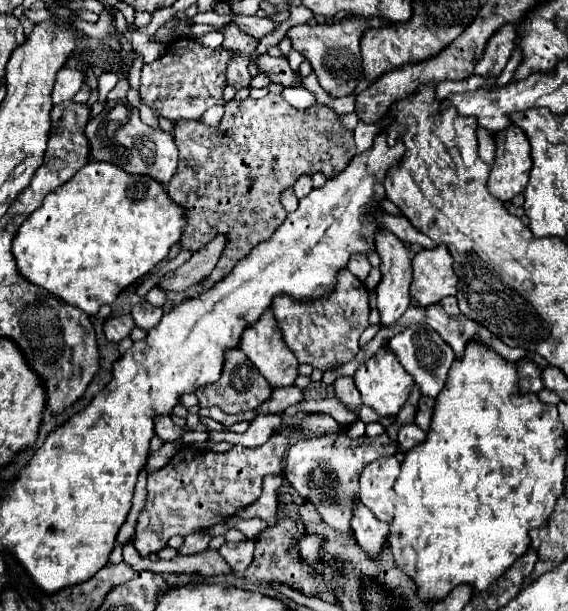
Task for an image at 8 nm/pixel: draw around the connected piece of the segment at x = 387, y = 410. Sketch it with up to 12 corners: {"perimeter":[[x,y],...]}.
{"perimeter":[[391,350],[355,372],[363,404],[393,416],[413,378]]}

